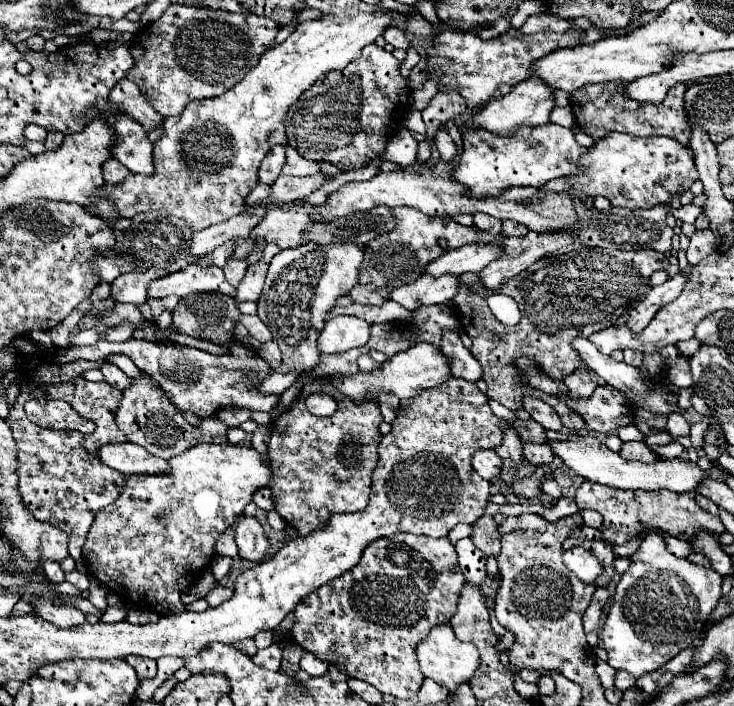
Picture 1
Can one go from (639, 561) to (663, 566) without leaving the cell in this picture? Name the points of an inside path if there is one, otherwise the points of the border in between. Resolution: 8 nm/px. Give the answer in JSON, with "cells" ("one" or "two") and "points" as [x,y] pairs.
{"cells":"one","points":[[640,556]]}

